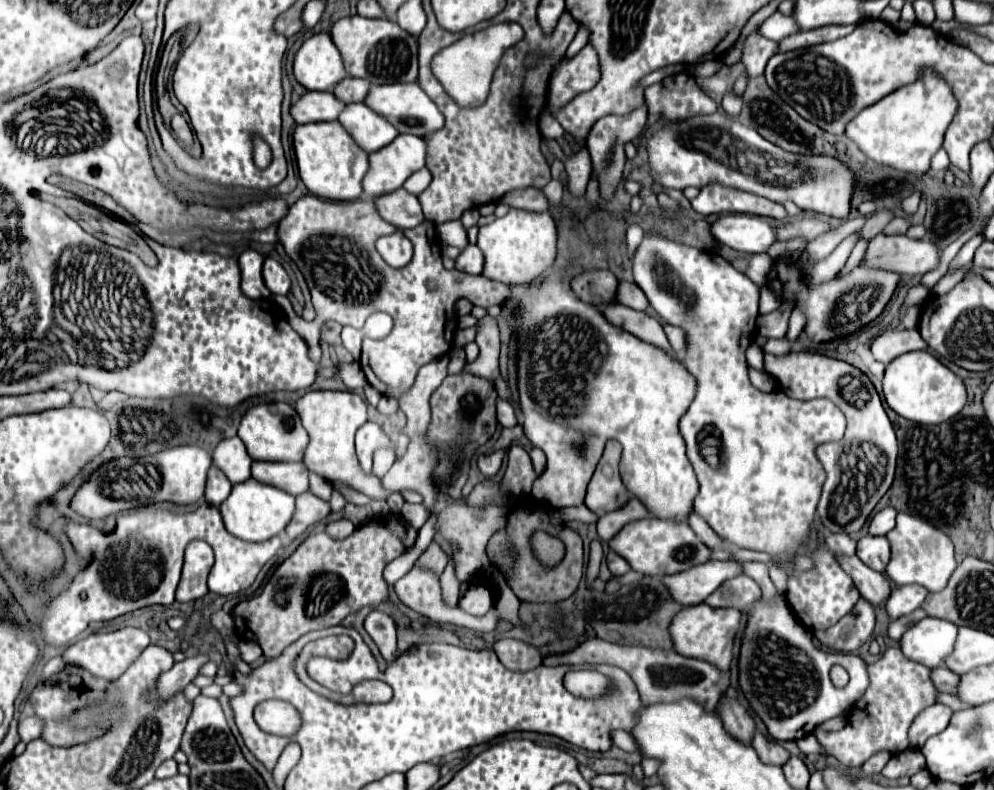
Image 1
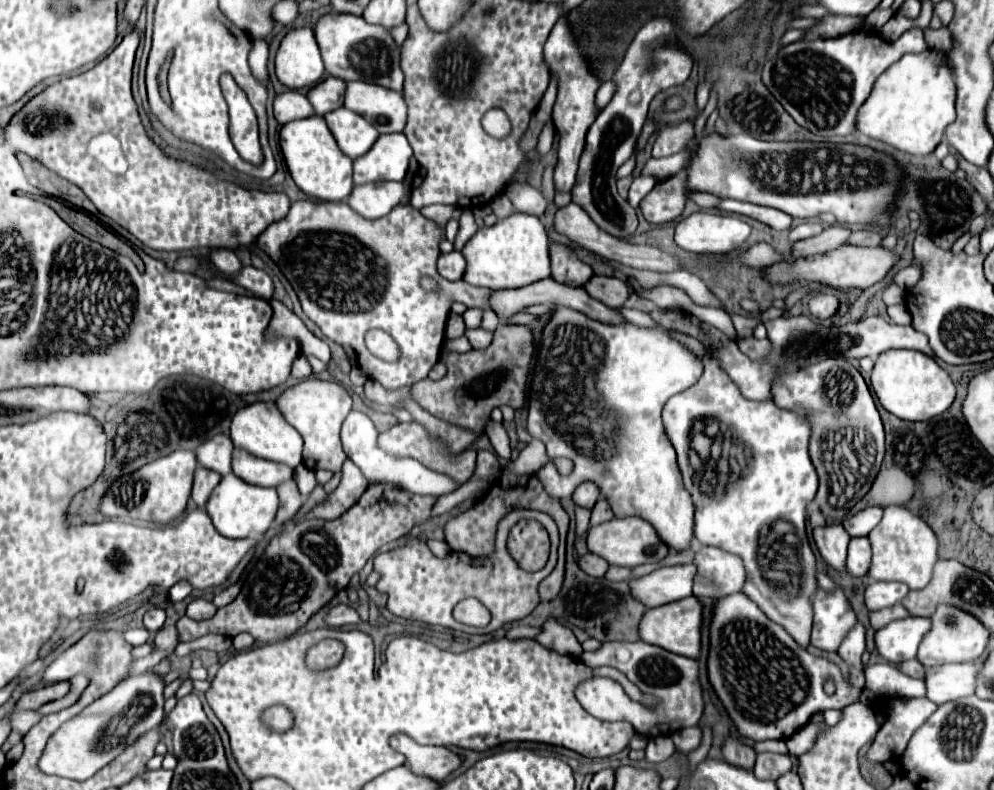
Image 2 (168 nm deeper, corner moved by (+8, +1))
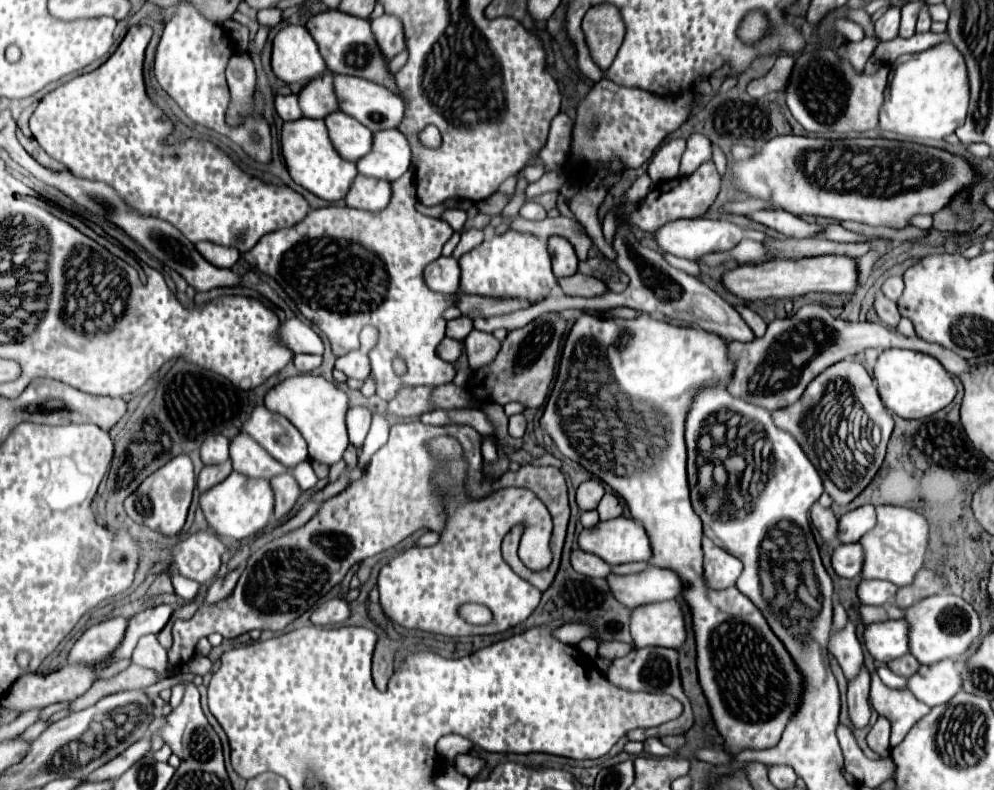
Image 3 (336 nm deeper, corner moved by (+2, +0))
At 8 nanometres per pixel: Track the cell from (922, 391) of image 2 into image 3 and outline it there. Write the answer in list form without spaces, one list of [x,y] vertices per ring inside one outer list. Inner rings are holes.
[[[885,349],[875,363],[873,379],[877,383],[883,405],[903,419],[929,417],[931,413],[947,407],[957,393],[951,375],[935,357],[909,349]]]

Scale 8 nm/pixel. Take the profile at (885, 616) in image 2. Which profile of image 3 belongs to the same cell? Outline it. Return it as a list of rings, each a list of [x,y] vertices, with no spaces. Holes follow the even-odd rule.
[[[861,605],[859,607],[859,615],[861,615],[861,621],[865,625],[877,623],[877,621],[887,621],[885,609],[883,607],[875,607],[875,605]]]

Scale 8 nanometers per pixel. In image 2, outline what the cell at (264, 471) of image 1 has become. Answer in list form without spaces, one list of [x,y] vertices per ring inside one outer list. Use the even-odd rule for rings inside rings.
[[[237,448],[233,454],[233,474],[249,484],[267,486],[267,488],[269,486],[277,488],[285,480],[293,478],[293,470],[289,466],[249,456],[249,452],[241,452]]]

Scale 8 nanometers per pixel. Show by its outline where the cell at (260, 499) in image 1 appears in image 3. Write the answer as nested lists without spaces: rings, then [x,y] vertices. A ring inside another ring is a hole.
[[[231,473],[225,481],[215,485],[211,491],[201,493],[199,507],[217,537],[243,541],[255,537],[269,523],[273,515],[273,489],[267,479],[253,479],[241,473]]]

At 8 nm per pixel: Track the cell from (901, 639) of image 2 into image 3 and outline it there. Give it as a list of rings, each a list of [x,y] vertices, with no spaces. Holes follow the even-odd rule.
[[[907,621],[871,623],[863,631],[863,643],[875,661],[889,663],[907,653]]]

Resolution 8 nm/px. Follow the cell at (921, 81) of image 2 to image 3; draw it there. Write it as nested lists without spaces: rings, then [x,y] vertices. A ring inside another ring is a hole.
[[[949,41],[921,53],[901,55],[891,65],[879,127],[915,139],[943,139],[963,125],[969,105],[969,77],[963,55]]]

